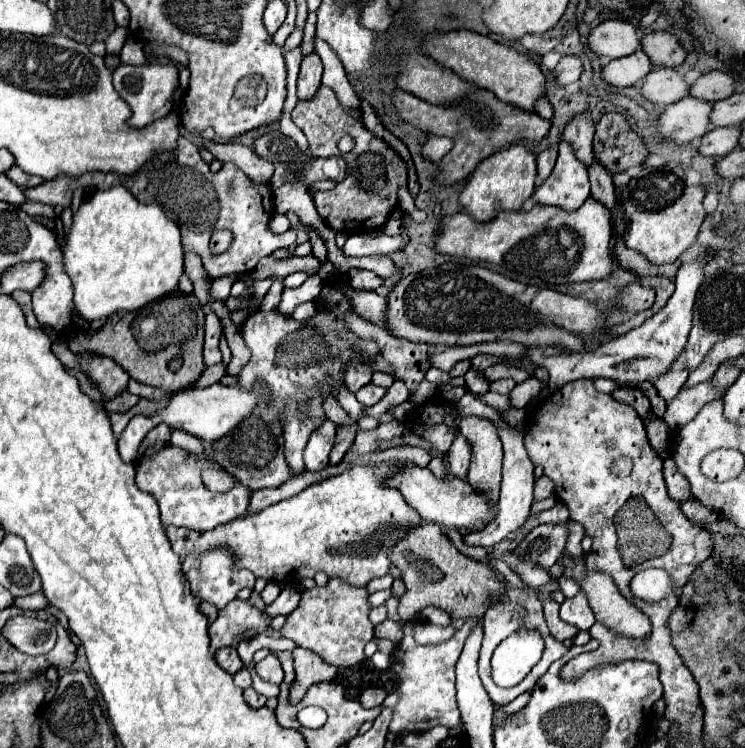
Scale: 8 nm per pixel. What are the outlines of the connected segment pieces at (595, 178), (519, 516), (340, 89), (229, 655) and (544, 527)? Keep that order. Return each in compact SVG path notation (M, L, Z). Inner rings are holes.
M597 160L589 164L589 180L591 180L591 196L599 202L603 202L609 210L615 206L615 186L613 186L613 174L607 168L601 168Z
M499 430L499 438L503 442L503 480L501 480L501 494L499 494L499 514L497 518L485 526L479 534L471 534L471 536L463 536L463 542L467 546L493 546L497 542L501 542L503 538L507 538L507 534L511 534L513 530L517 530L527 518L529 518L529 508L533 504L533 462L529 460L525 446L523 446L523 436L513 432L513 430Z
M319 36L313 38L313 44L315 44L315 52L321 56L323 60L323 66L325 66L325 72L323 72L323 84L333 88L333 92L337 94L339 102L351 110L353 116L361 116L359 112L359 98L355 96L347 76L345 76L345 70L343 70L343 64L339 60L339 56L323 42L319 40Z
M219 648L215 652L215 660L229 674L235 674L235 672L239 672L243 668L243 662L241 662L241 658L239 658L235 648Z
M539 524L513 552L525 562L533 562L543 570L549 570L565 552L563 548L567 544L567 536L567 524Z

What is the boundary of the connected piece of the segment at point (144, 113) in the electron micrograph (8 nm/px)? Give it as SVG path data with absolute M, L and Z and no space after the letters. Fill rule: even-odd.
M149 62L149 64L141 64L141 66L119 64L113 70L113 86L119 92L119 96L133 110L129 124L133 128L143 128L143 126L163 118L165 114L169 114L173 110L173 94L179 86L179 68L173 62L169 62L169 64Z

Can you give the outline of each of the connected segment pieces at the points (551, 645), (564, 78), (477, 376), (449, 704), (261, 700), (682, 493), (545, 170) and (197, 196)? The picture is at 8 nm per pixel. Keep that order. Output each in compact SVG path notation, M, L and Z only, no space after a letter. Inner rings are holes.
M509 586L509 588L507 588L507 602L505 602L505 604L493 604L493 606L495 606L495 608L489 608L487 614L483 616L485 634L483 634L481 654L479 654L479 676L481 676L481 682L483 682L483 686L485 686L487 694L489 694L489 698L493 700L493 704L507 704L507 702L515 700L519 694L523 694L525 690L533 688L535 682L547 672L547 668L549 668L557 658L561 658L561 656L567 652L567 648L565 648L561 642L557 642L555 638L551 638L551 634L549 634L549 630L547 630L547 624L545 624L545 620L543 620L543 606L541 606L541 602L539 602L535 596L525 594L525 592L519 590L519 588L511 588L511 586ZM523 628L525 628L525 630L535 630L535 632L541 634L541 638L543 638L543 642L545 642L543 664L537 664L517 686L513 686L513 688L499 688L499 686L493 682L493 678L491 678L491 654L493 654L493 650L495 650L505 638L509 638L513 632L523 630Z
M569 54L569 56L563 56L555 68L555 76L557 76L557 82L561 86L567 86L571 82L577 82L579 76L583 72L583 62L581 58L577 58L575 54Z
M472 368L464 375L466 386L474 395L489 391L490 383L482 375L481 372Z
M471 618L469 624L463 624L461 630L449 642L437 646L419 646L413 638L413 626L409 622L403 624L403 638L393 652L393 670L397 672L401 684L401 700L393 708L393 720L389 730L399 732L425 732L433 726L457 728L463 720L459 714L459 706L455 700L455 664L459 660L461 648L469 636L469 632L479 624L479 618Z
M251 686L245 688L245 700L249 702L251 708L261 708L261 706L265 706L265 702L267 702L267 698L261 696L259 692L255 692Z
M671 458L663 460L663 478L665 478L665 486L667 486L667 494L671 500L675 502L685 502L691 498L691 490L689 490L689 482L685 480L685 476L677 470L675 462Z
M547 148L541 154L537 154L537 176L539 176L539 182L545 180L551 174L557 156L559 156L557 148Z
M179 138L179 148L175 152L165 152L149 160L133 176L119 174L93 174L93 186L97 190L107 190L111 186L125 186L139 202L159 204L163 212L179 226L183 236L183 250L195 252L203 258L205 270L211 278L221 278L229 274L249 274L257 262L277 248L287 248L295 242L297 232L273 234L269 220L273 216L273 188L265 182L253 182L233 163L223 164L219 172L211 172L207 162L199 154L199 146L189 138ZM215 230L231 230L233 242L227 252L215 256L209 252L209 238Z

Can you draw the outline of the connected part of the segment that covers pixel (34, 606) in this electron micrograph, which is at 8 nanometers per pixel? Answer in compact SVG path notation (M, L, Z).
M38 592L25 597L14 598L14 605L23 610L41 610L49 605L49 602L43 595Z

